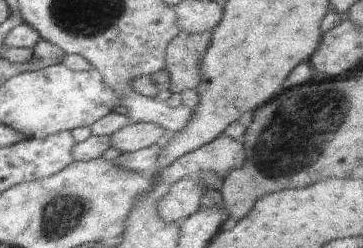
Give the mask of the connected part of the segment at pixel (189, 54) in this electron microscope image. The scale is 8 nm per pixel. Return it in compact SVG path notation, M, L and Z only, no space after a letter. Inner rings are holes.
M213 29L203 33L180 32L166 47L165 67L170 77L170 91L196 90L201 79L201 64L212 40Z

